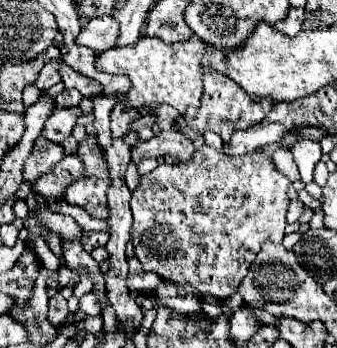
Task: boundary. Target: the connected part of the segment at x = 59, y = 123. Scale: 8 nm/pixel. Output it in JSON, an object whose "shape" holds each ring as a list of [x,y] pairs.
{"shape":[[[63,108],[63,110],[53,110],[53,114],[47,118],[45,128],[43,128],[43,136],[47,140],[53,140],[57,144],[61,144],[67,136],[71,136],[73,126],[77,124],[77,118],[81,116],[81,108]]]}

